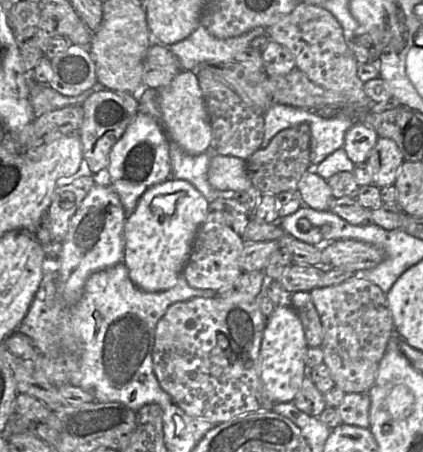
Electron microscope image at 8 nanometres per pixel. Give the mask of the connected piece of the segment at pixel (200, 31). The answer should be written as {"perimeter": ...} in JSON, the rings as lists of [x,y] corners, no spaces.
{"perimeter":[[[200,25],[188,38],[166,47],[177,57],[181,70],[197,72],[206,62],[237,61],[237,56],[260,35],[267,35],[265,28],[256,27],[242,35],[222,39]]]}

